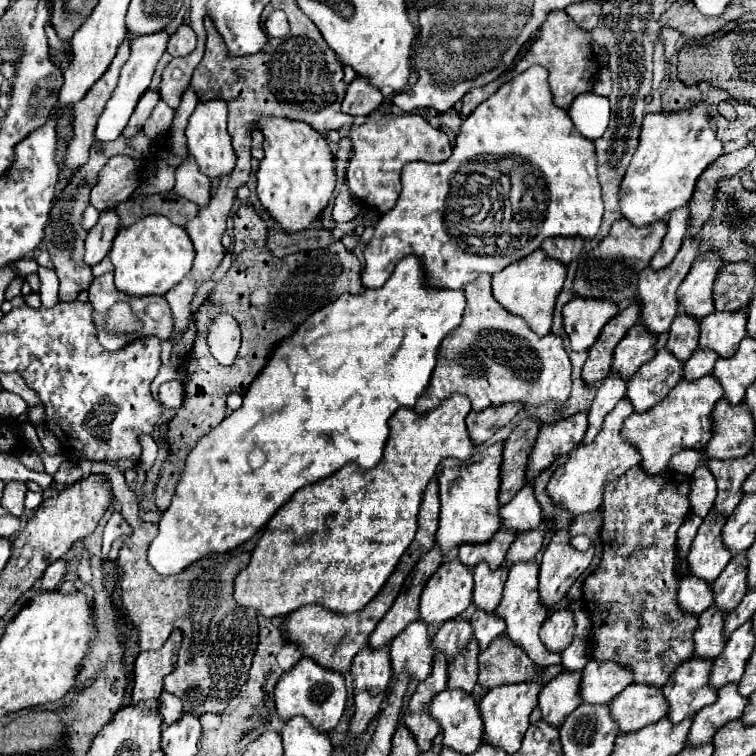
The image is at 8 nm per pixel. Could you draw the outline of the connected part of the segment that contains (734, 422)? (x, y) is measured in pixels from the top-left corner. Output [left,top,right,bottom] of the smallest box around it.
[705,398,755,460]

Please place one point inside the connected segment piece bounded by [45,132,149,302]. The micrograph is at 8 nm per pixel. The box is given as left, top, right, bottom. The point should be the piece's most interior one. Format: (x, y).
(64, 237)

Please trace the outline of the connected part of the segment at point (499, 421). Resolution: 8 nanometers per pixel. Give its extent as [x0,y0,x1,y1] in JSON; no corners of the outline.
[467,404,521,446]

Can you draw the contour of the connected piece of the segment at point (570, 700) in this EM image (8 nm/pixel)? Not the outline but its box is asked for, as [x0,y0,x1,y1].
[539,670,583,728]

